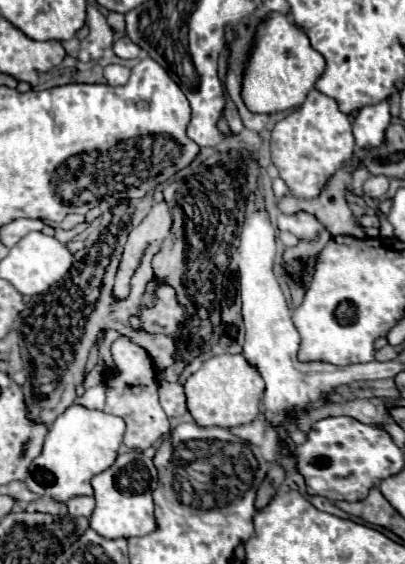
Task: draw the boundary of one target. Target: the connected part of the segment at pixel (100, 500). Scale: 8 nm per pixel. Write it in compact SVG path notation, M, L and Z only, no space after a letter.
M142 451L118 455L114 465L92 477L96 509L90 517L90 527L106 539L148 535L156 529L152 491L156 489L156 467Z

